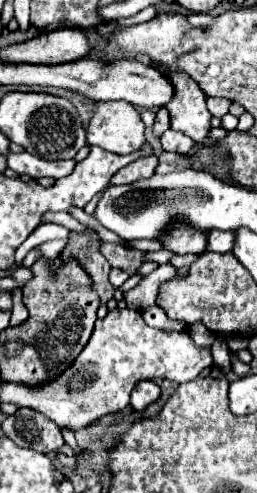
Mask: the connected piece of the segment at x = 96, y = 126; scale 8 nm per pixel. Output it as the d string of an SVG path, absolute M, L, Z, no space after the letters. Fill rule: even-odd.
M99 102L87 130L87 142L115 154L133 154L145 144L145 124L131 104Z

